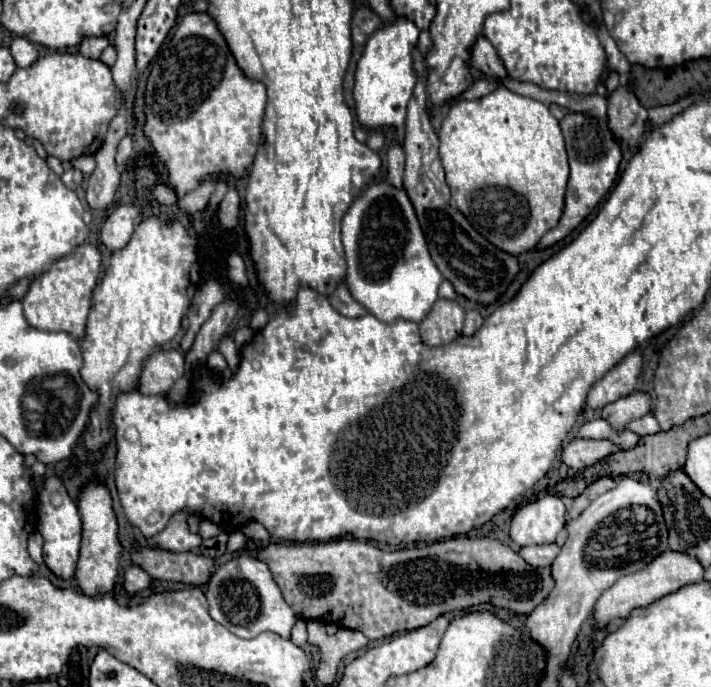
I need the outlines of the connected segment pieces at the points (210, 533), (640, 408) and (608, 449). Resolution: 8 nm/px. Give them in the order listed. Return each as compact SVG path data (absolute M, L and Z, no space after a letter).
M203 519L200 522L200 530L198 530L198 534L200 534L203 539L215 537L220 534L220 532L220 527L213 522L210 522L210 520Z
M636 390L628 396L622 396L606 404L601 414L616 432L624 432L632 420L650 414L650 410L652 410L652 396L648 392Z
M574 438L562 452L564 464L568 464L574 470L582 470L588 466L594 466L608 458L618 446L612 440L580 440Z

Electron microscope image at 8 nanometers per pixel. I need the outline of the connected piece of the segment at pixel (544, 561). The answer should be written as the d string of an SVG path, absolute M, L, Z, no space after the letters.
M548 544L548 546L524 546L520 548L520 554L528 564L532 566L550 566L554 558L558 556L560 546L558 544Z

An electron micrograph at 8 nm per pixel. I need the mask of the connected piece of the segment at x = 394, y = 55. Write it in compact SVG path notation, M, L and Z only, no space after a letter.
M396 18L392 24L376 30L368 40L362 58L358 60L356 82L352 90L356 120L366 126L366 130L394 126L396 139L402 145L405 137L406 106L416 84L416 74L412 68L412 48L418 42L418 34L420 30L408 18Z

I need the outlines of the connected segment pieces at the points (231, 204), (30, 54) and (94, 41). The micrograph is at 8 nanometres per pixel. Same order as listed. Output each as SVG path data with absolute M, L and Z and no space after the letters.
M228 188L228 194L220 202L218 208L218 220L224 228L234 228L238 224L240 216L240 194L236 188Z
M16 36L12 40L10 54L12 54L12 58L14 58L18 68L26 68L28 64L32 64L36 60L36 56L40 56L36 46L28 38L22 38L22 36Z
M90 36L90 38L84 38L82 44L80 44L80 52L88 58L100 58L102 50L108 46L108 40L106 38L96 38L96 36Z

